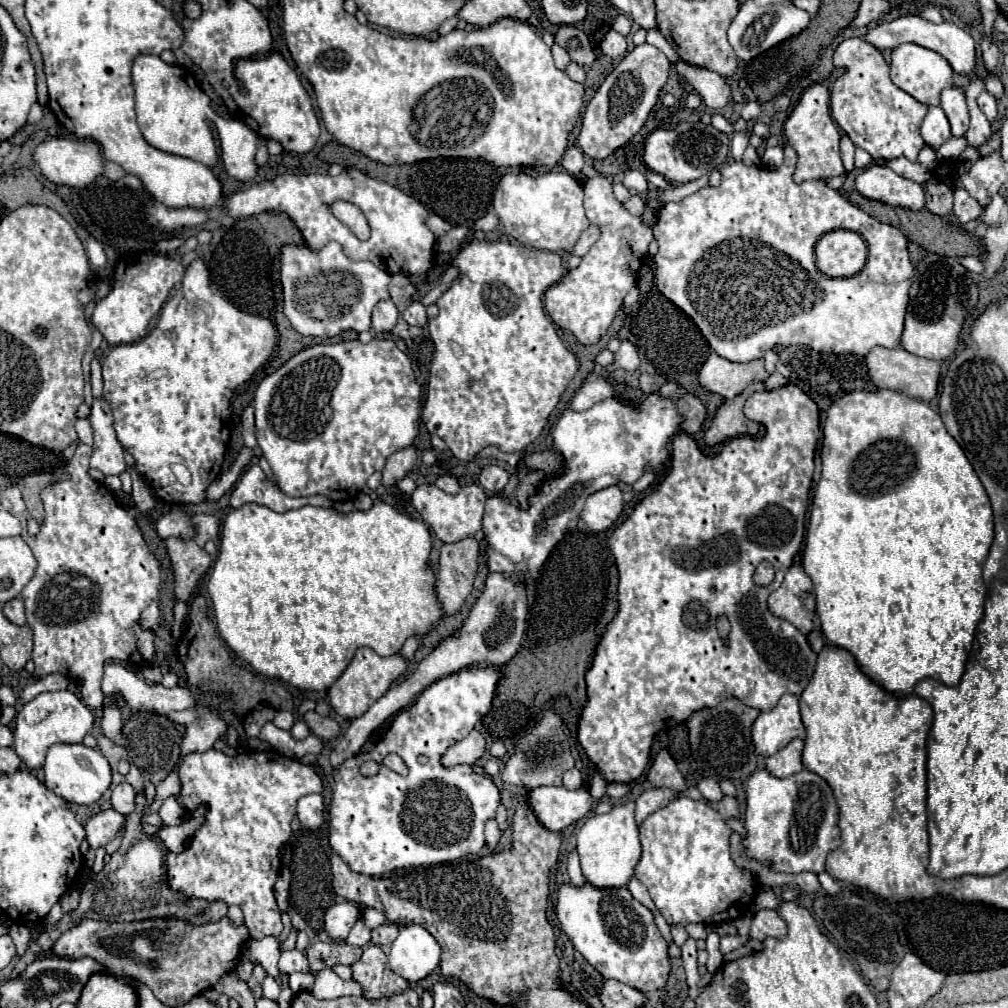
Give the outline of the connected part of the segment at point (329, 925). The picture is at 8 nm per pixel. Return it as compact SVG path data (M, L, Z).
M355 902L333 904L325 912L325 930L333 940L345 940L353 924L361 918L361 908Z

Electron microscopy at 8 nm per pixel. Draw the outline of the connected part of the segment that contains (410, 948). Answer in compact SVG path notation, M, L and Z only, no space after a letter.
M407 924L391 944L389 966L407 982L419 982L439 966L439 956L437 940L423 926Z

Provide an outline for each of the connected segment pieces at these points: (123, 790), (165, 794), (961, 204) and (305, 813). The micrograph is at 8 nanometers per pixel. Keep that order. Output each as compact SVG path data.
M123 782L119 784L115 790L113 790L113 796L111 796L111 804L117 812L121 814L131 814L135 810L135 790L131 784Z
M175 766L175 768L167 774L167 778L157 786L157 800L155 800L151 806L147 806L145 812L157 812L159 806L163 804L163 800L169 798L169 796L179 798L179 794L181 794L181 780L179 780L177 770L179 770L179 766Z
M963 188L955 190L955 200L953 200L953 210L947 216L949 222L959 222L959 224L967 224L975 218L979 218L979 214L983 212L983 208L979 206L979 202L975 198L971 198Z
M307 794L297 804L297 818L303 830L317 830L323 824L323 796Z

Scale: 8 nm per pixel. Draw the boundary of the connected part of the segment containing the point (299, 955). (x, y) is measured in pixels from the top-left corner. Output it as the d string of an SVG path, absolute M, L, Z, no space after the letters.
M293 948L293 950L283 950L281 960L279 960L279 972L281 976L289 976L293 972L311 972L305 952Z

